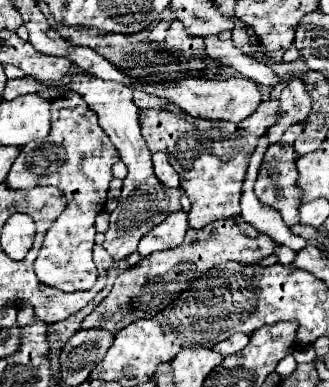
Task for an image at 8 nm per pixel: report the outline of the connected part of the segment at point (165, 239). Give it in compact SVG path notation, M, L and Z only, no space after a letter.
M174 212L170 214L164 222L160 222L158 226L154 226L138 244L138 252L142 258L150 256L154 250L168 250L168 248L176 248L182 240L184 234L188 230L188 220L186 220L186 212Z

